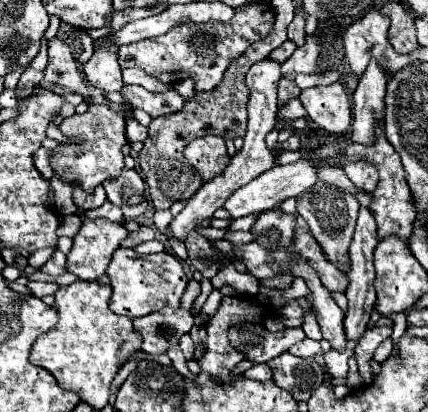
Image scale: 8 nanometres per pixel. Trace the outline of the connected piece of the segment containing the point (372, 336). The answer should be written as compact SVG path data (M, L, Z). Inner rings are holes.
M376 326L376 328L368 328L364 332L364 336L358 340L354 354L356 354L358 366L360 366L358 372L360 372L360 378L362 378L362 386L372 384L372 380L374 380L374 374L372 374L372 368L370 368L372 354L378 348L378 344L384 342L390 334L392 334L392 326L382 326L382 328Z

